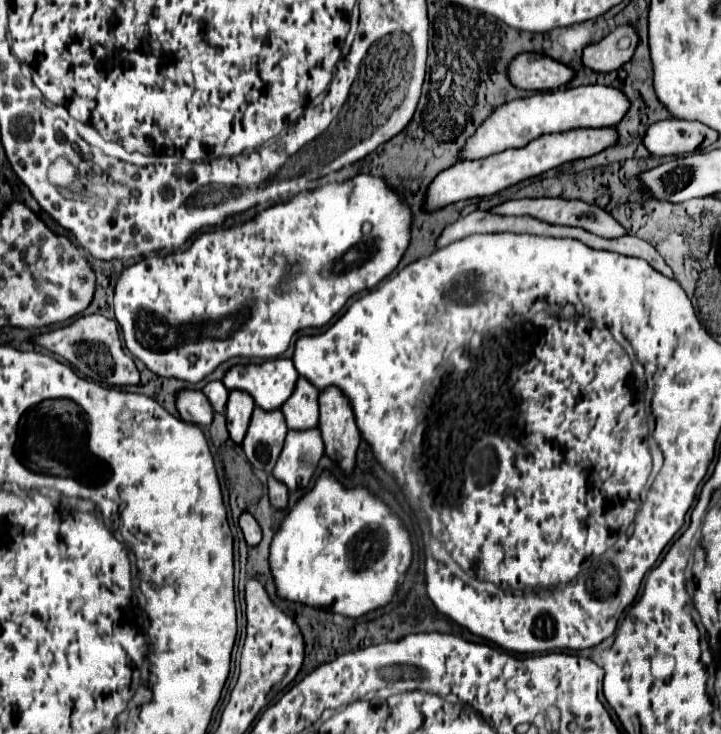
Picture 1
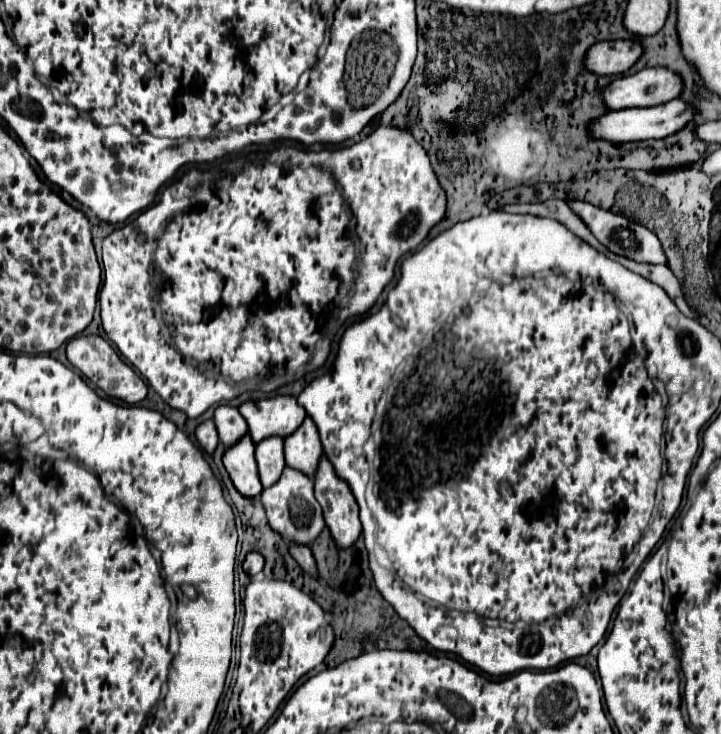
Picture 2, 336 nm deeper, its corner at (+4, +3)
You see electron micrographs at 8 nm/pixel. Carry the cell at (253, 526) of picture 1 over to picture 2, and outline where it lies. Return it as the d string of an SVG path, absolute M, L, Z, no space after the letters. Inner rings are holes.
M248 553L246 555L246 559L244 559L244 571L250 575L250 577L254 577L254 575L258 575L260 571L262 571L262 567L264 567L264 557L260 555L260 553Z

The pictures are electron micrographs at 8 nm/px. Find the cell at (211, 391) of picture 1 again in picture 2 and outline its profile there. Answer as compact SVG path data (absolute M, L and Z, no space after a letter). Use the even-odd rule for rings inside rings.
M220 405L216 409L214 423L216 423L218 437L226 447L232 447L248 433L244 417L238 413L236 407L230 407L230 405Z

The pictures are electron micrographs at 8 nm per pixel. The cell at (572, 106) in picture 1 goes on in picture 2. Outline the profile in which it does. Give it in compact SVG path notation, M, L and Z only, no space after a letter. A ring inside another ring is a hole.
M646 67L634 75L616 79L606 89L602 97L608 109L628 109L628 107L652 107L680 97L684 85L678 73L666 67Z

